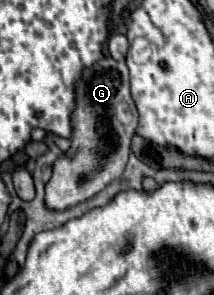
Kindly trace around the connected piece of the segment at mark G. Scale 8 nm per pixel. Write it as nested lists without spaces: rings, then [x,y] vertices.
[[[106,61],[106,69],[100,69],[100,63],[84,69],[80,81],[76,83],[76,109],[72,113],[72,147],[64,157],[54,163],[54,173],[50,183],[46,185],[46,205],[50,209],[68,209],[74,207],[96,193],[100,193],[108,183],[118,179],[124,173],[128,153],[130,153],[130,139],[138,127],[138,113],[136,105],[130,97],[128,85],[128,69],[126,63]]]

